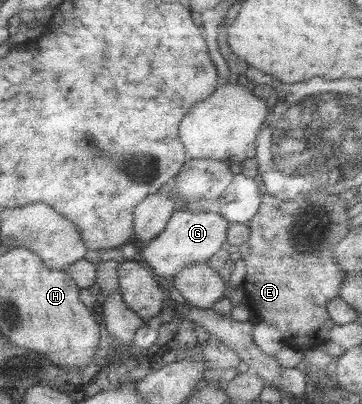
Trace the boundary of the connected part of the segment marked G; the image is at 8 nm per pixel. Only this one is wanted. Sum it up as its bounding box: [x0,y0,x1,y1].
[138,206,229,284]

